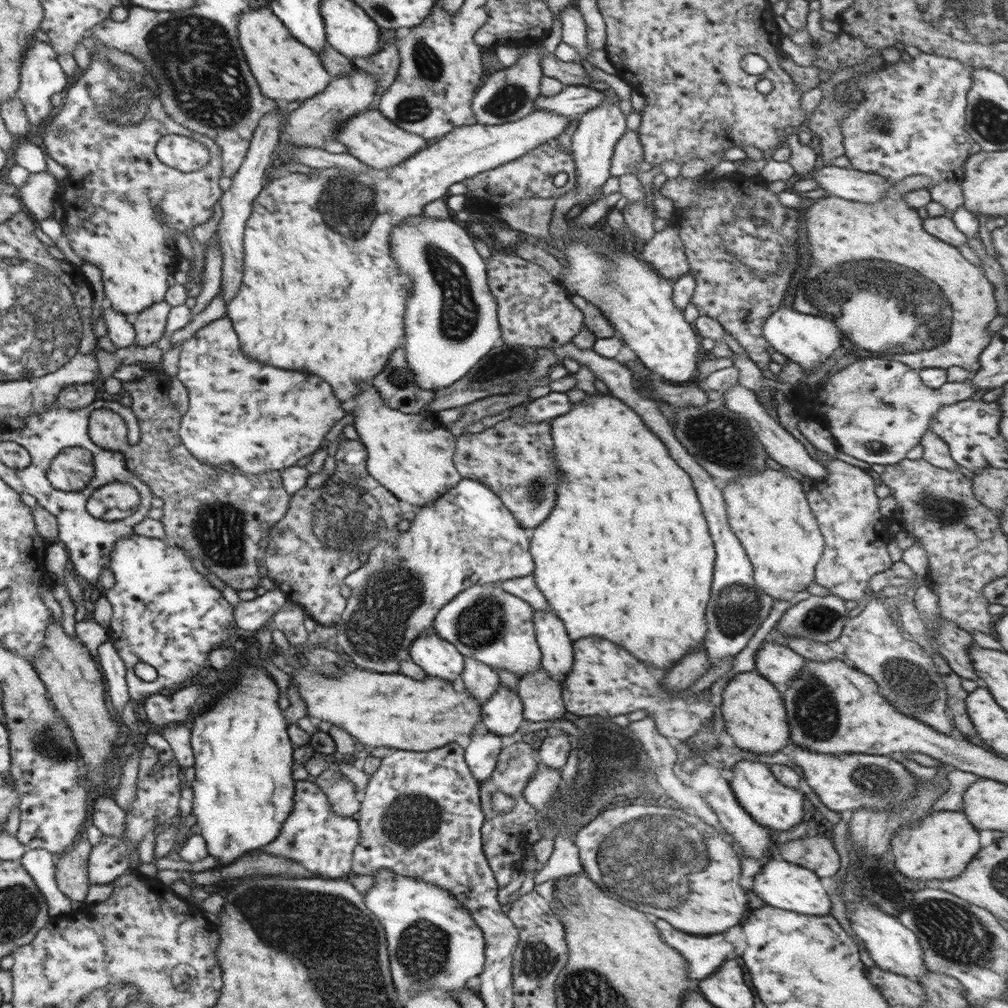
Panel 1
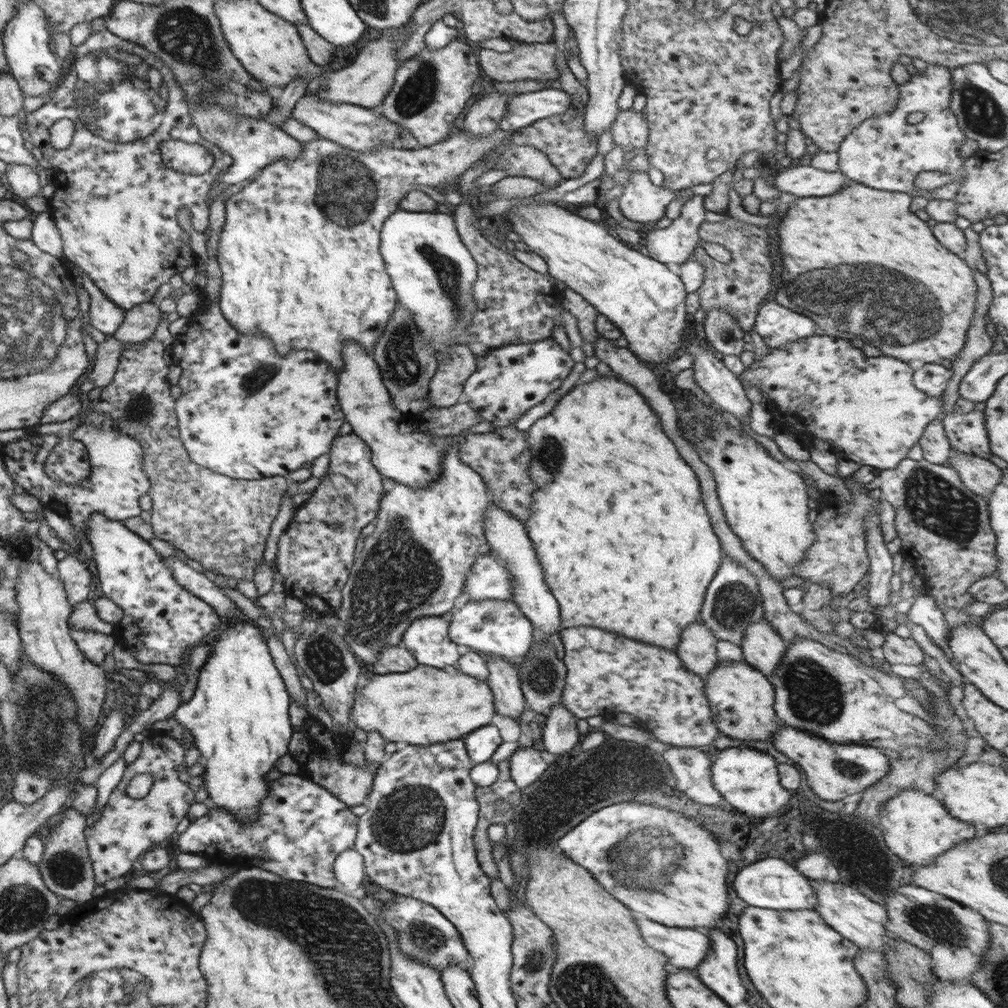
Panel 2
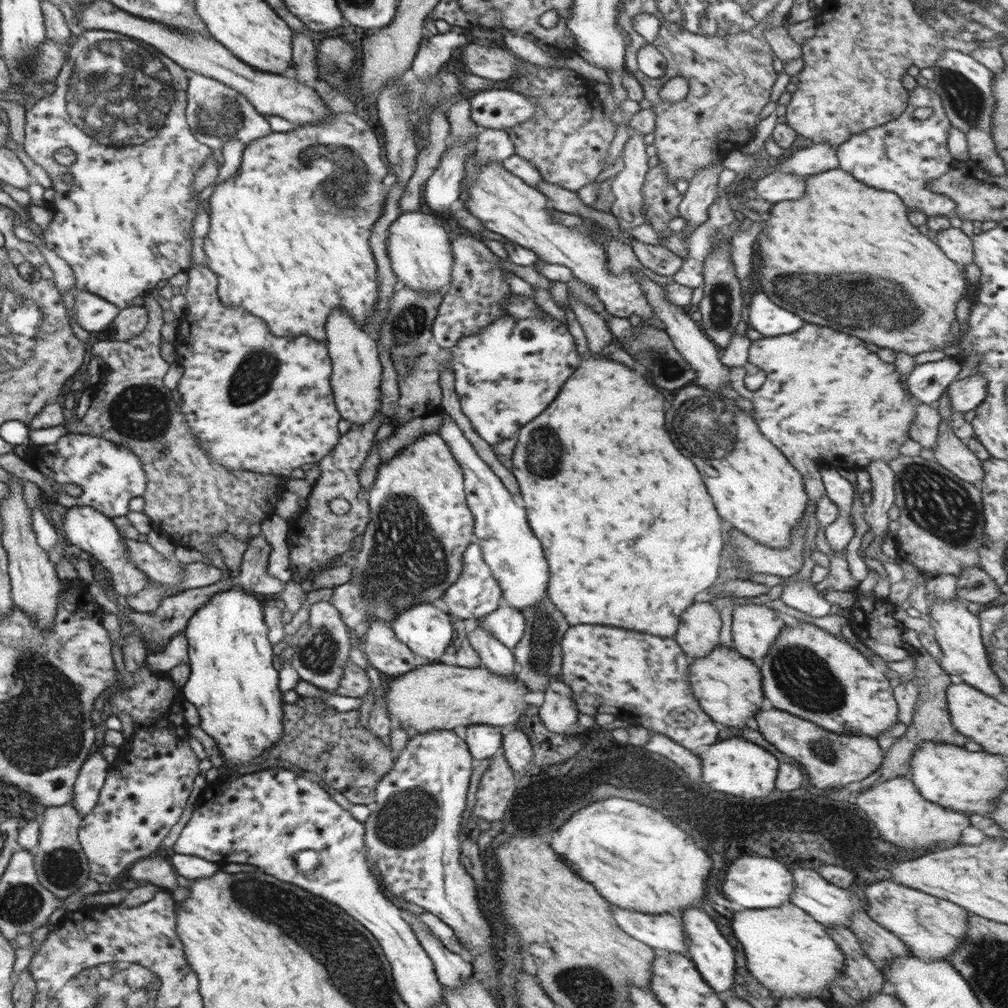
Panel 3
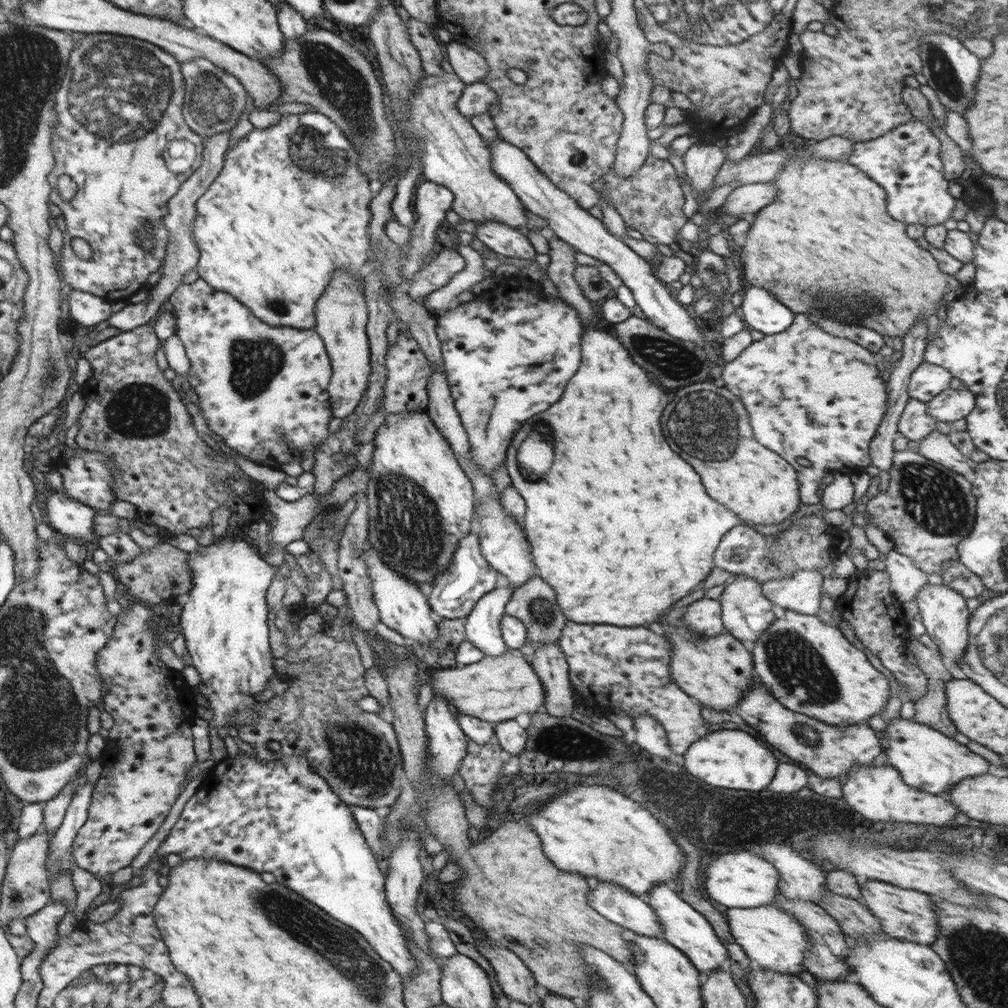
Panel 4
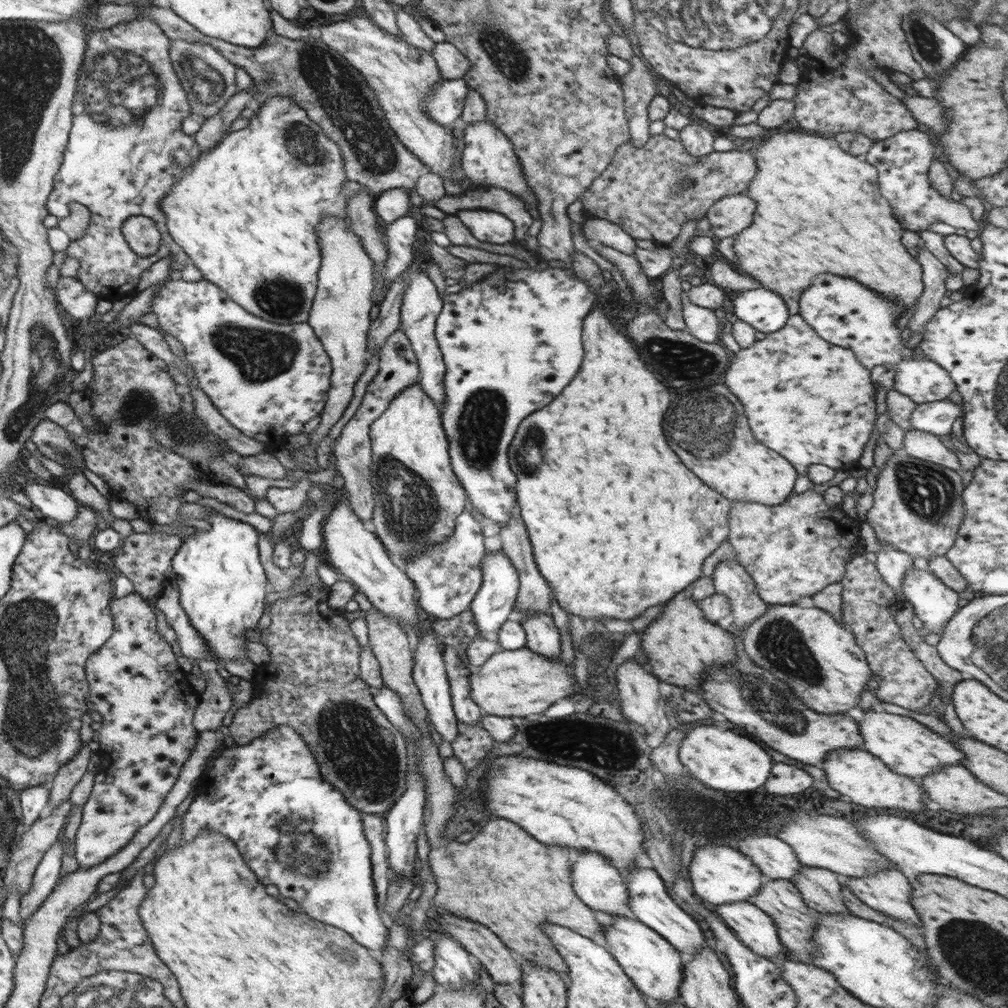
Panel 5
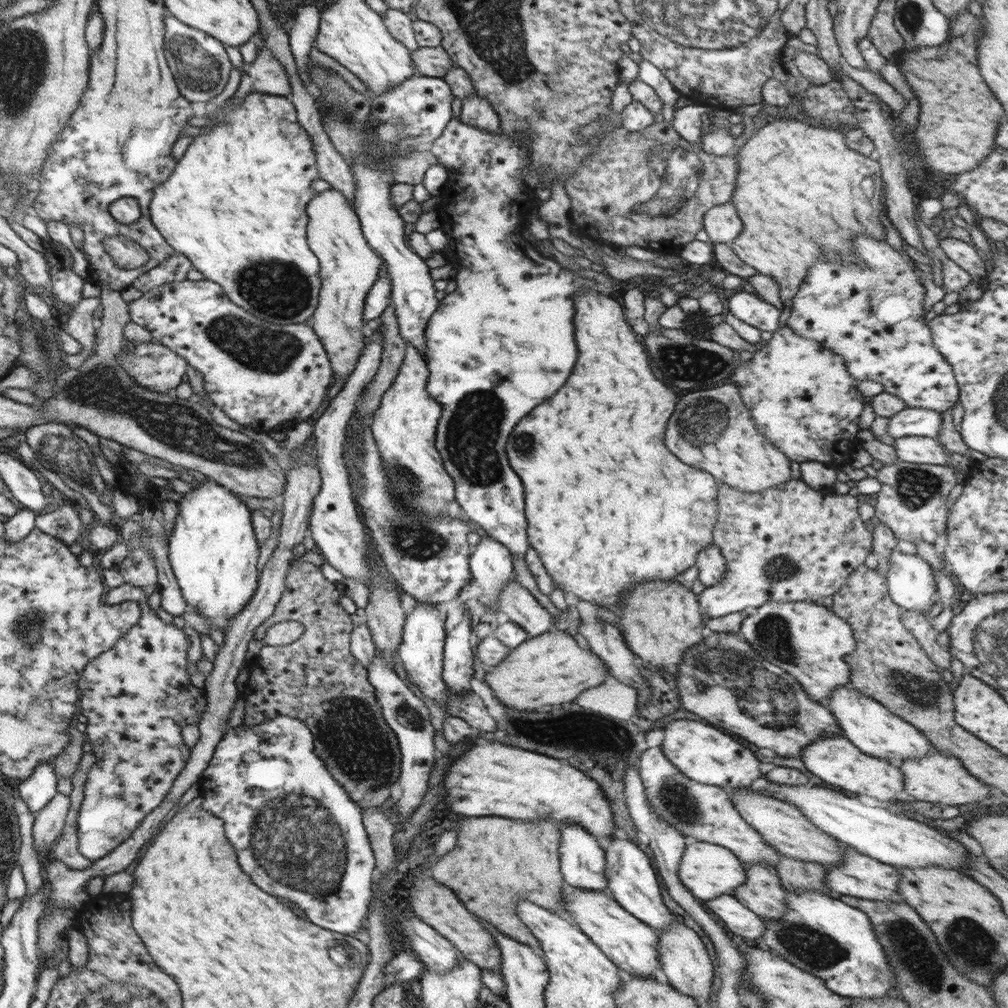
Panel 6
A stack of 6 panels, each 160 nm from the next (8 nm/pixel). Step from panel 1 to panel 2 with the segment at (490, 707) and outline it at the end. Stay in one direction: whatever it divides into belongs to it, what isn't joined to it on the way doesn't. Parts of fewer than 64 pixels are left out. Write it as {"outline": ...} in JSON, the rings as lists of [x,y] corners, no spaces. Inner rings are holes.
{"outline":[[[490,655],[486,667],[489,671],[486,681],[493,692],[497,713],[515,720],[527,705],[518,670],[511,661]]]}

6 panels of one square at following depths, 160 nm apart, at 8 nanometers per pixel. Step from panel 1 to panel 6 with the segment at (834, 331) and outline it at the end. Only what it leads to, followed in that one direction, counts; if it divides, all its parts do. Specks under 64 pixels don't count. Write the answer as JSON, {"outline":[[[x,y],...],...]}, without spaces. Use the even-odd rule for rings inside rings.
{"outline":[[[740,289],[733,292],[727,299],[728,310],[749,326],[755,327],[760,332],[776,332],[779,329],[781,310],[760,298],[749,289]]]}

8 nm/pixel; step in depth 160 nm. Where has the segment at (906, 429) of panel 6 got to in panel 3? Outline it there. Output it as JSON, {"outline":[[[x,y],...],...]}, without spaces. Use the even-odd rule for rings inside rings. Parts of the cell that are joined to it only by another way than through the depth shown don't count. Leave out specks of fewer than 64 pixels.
{"outline":[[[981,374],[952,381],[948,386],[948,400],[953,412],[968,412],[984,402],[987,393],[987,380]]]}

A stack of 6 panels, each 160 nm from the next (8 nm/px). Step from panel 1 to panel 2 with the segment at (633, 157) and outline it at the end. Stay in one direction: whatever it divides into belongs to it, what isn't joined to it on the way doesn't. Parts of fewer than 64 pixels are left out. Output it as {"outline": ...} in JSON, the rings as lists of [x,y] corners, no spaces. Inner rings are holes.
{"outline":[[[624,110],[618,112],[616,122],[610,128],[614,144],[619,144],[629,156],[636,152],[636,149],[647,145],[649,128],[646,118],[642,112]]]}

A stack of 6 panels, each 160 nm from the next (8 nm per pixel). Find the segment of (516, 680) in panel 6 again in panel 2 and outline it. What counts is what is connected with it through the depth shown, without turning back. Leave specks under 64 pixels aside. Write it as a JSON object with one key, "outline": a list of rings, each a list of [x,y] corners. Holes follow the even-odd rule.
{"outline":[[[419,665],[408,672],[367,672],[361,685],[364,687],[355,691],[350,717],[367,734],[379,732],[388,742],[426,746],[460,739],[464,734],[490,725],[497,714],[494,695],[487,681],[456,669],[440,670]]]}

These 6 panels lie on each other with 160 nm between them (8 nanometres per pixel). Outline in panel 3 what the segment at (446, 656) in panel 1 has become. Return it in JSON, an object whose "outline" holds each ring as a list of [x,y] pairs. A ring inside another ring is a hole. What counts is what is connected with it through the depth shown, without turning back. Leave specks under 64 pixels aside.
{"outline":[[[420,603],[409,606],[405,611],[399,612],[390,622],[395,635],[415,655],[426,658],[429,663],[441,663],[440,658],[449,651],[451,643],[453,624],[450,622],[448,612],[443,612],[440,608],[430,603]]]}

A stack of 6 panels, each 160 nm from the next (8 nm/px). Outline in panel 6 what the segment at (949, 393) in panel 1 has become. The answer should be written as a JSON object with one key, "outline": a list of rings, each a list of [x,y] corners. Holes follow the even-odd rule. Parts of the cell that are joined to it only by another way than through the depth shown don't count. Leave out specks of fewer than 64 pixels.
{"outline":[[[785,326],[776,330],[772,339],[753,354],[750,363],[738,363],[729,380],[740,388],[740,396],[750,409],[756,428],[790,460],[840,464],[857,451],[858,423],[868,398],[858,391],[860,382],[848,374],[844,359],[824,348],[820,342],[802,338]]]}

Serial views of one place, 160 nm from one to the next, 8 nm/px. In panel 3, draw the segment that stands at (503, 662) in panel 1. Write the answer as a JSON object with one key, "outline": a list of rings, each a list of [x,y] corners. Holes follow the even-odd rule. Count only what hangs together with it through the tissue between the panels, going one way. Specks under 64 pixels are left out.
{"outline":[[[500,607],[469,623],[469,627],[484,627],[490,635],[512,650],[524,636],[526,619],[514,607]]]}

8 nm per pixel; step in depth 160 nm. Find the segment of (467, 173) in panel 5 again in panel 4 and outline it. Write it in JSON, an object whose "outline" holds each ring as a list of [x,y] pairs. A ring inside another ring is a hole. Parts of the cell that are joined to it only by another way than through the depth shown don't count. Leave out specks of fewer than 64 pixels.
{"outline":[[[496,139],[491,143],[485,141],[485,143],[491,152],[492,170],[502,181],[510,185],[512,191],[522,201],[525,210],[547,220],[548,226],[555,232],[555,236],[571,244],[577,251],[588,254],[601,263],[608,264],[620,277],[624,286],[630,288],[636,304],[640,306],[642,314],[649,322],[673,337],[695,342],[695,345],[703,347],[702,339],[704,336],[693,319],[694,315],[691,309],[680,304],[676,300],[673,290],[655,277],[651,263],[636,254],[610,231],[607,231],[598,217],[582,208],[566,192],[553,186],[552,182],[536,168],[536,165],[523,150],[504,139]]]}

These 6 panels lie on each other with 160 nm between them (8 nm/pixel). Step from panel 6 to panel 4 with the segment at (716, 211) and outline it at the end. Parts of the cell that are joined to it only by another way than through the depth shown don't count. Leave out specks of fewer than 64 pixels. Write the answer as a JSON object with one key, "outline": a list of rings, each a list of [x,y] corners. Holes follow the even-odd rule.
{"outline":[[[774,182],[743,185],[728,194],[721,205],[722,212],[730,216],[752,216],[770,204],[778,194]]]}

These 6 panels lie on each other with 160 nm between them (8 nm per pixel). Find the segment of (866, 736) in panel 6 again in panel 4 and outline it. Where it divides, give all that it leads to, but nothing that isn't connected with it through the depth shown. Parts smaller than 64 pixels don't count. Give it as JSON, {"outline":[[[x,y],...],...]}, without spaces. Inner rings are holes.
{"outline":[[[913,718],[892,719],[885,731],[886,738],[881,740],[882,753],[886,753],[888,762],[901,774],[908,786],[949,798],[947,792],[953,784],[988,772],[990,763],[982,756],[936,729],[918,724]]]}

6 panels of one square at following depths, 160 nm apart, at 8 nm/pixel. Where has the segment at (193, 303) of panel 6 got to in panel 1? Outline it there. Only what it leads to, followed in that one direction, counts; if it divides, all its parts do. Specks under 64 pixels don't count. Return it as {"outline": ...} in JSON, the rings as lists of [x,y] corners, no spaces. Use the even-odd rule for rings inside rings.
{"outline":[[[225,315],[214,322],[210,322],[207,326],[204,326],[201,330],[198,330],[189,339],[189,341],[183,342],[180,346],[179,354],[179,370],[176,378],[186,386],[188,390],[188,411],[183,415],[179,424],[179,435],[184,443],[184,446],[202,463],[228,468],[230,466],[236,467],[241,472],[249,472],[249,474],[261,474],[268,471],[281,471],[284,468],[294,466],[300,458],[304,456],[312,455],[321,445],[324,444],[324,436],[330,432],[330,428],[340,422],[344,415],[347,413],[346,406],[336,398],[333,388],[325,383],[324,380],[320,380],[318,376],[314,374],[308,374],[308,372],[294,372],[294,370],[284,370],[262,364],[260,361],[246,356],[241,349],[239,338],[234,331],[231,320]]]}

